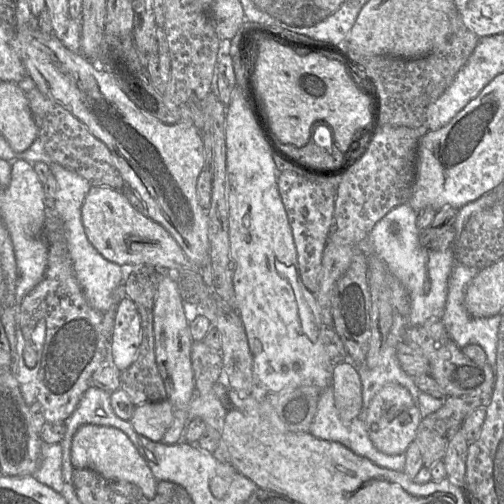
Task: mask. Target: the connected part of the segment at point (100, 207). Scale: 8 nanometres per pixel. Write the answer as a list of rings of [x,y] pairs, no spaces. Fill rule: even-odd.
[[[92,186],[82,205],[82,223],[86,236],[107,260],[120,266],[149,264],[163,272],[200,272],[181,247],[160,224],[138,212],[123,192],[108,186]]]

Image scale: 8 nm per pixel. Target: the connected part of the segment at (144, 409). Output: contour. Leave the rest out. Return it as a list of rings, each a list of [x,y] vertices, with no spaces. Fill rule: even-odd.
[[[164,399],[137,405],[130,422],[137,433],[160,442],[174,420],[175,408],[170,400]]]

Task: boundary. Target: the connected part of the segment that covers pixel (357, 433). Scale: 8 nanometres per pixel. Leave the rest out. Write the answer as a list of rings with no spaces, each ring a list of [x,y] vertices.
[[[331,384],[321,391],[317,405],[317,412],[310,425],[310,433],[316,438],[322,440],[338,442],[349,448],[355,454],[369,459],[380,467],[394,471],[404,470],[406,454],[402,453],[397,455],[387,455],[380,452],[373,445],[369,438],[364,419],[357,417],[354,418],[350,423],[344,423],[340,419],[337,408],[335,406],[334,392]]]

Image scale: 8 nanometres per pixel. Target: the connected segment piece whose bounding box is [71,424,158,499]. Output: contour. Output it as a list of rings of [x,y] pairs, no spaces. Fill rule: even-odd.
[[[84,424],[79,427],[72,441],[71,462],[74,468],[95,470],[108,480],[133,483],[148,499],[156,495],[158,481],[147,462],[127,435],[117,428],[94,424]]]

